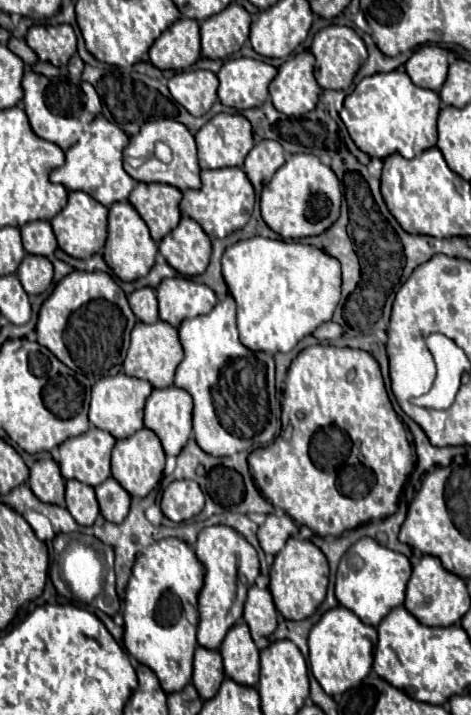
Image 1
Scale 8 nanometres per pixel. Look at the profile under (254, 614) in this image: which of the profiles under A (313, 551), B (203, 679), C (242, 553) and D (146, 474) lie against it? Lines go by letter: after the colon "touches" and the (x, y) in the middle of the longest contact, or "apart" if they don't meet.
A: touches (273, 601)
B: apart
C: touches (245, 600)
D: apart

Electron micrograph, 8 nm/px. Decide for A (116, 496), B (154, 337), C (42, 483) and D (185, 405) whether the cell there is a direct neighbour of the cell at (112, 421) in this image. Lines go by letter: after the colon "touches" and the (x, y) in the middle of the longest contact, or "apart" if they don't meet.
A: apart
B: touches (139, 378)
C: apart
D: touches (144, 406)

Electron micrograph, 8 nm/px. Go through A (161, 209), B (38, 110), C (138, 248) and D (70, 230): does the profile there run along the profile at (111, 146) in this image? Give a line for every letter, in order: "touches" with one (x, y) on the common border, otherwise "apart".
A: touches (131, 190)
B: touches (83, 130)
C: touches (117, 202)
D: touches (90, 196)

